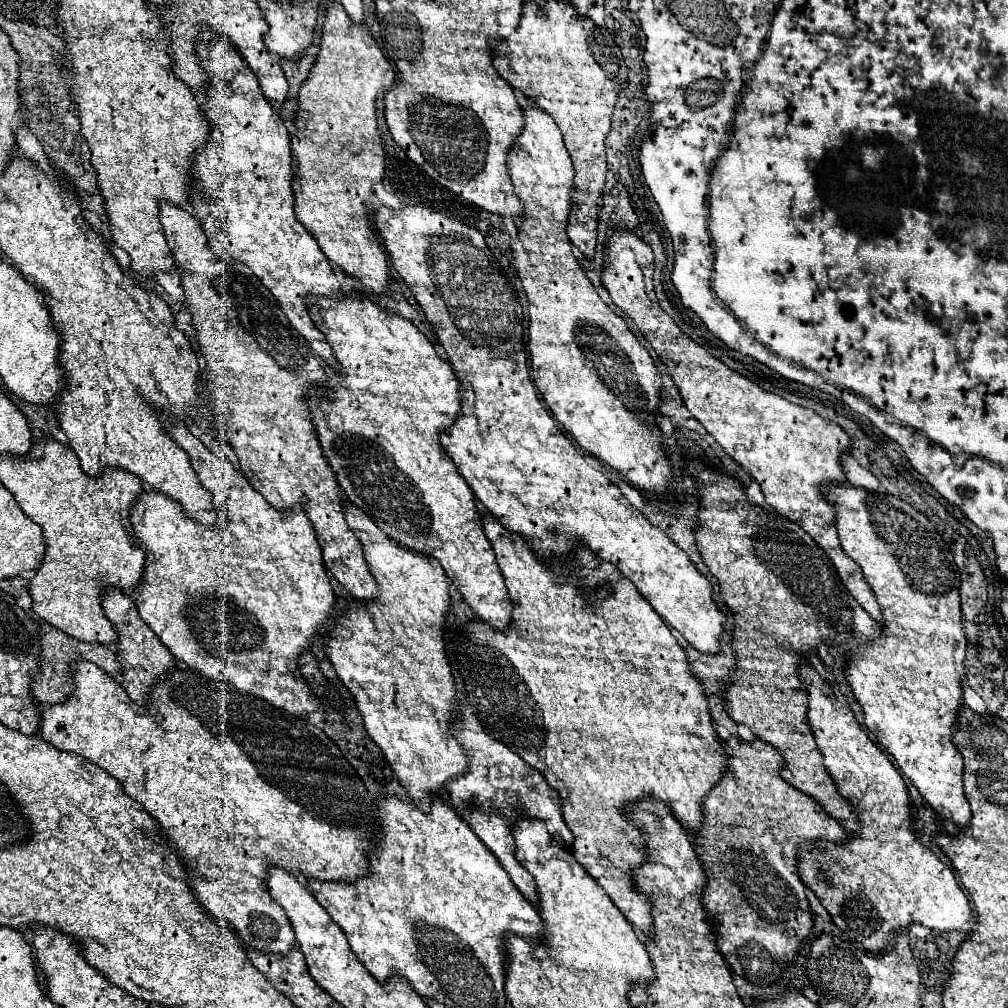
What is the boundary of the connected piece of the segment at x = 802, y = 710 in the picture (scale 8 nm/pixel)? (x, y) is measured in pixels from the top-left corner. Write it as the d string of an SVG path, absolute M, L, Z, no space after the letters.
M687 459L683 469L695 481L703 481L703 489L699 491L699 523L695 529L697 549L709 571L717 577L721 601L729 607L735 619L731 649L737 663L733 665L729 683L723 689L725 711L733 721L747 725L757 737L771 743L783 755L781 777L789 785L819 801L819 805L847 831L857 831L859 821L855 821L857 815L853 805L849 805L837 793L835 785L831 785L831 777L823 767L823 757L811 737L811 729L807 725L807 691L797 677L801 657L807 657L807 653L817 649L825 639L835 639L837 635L853 631L853 617L847 603L849 593L845 585L841 585L841 579L825 551L797 523L789 519L783 521L779 515L767 513L745 495L743 485L737 479L721 475L704 462Z

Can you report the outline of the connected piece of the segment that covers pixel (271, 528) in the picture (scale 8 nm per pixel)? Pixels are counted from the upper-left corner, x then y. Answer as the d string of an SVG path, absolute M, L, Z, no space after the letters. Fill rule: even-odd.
M161 413L159 421L167 427L167 433L173 433L175 443L189 455L199 483L211 493L219 523L215 527L205 527L203 523L187 517L179 501L173 501L163 493L149 493L145 489L135 499L129 521L133 525L135 543L145 551L145 575L135 589L135 605L141 619L177 659L191 665L191 669L205 677L227 681L239 691L261 697L289 713L304 715L323 709L319 697L311 695L311 687L297 669L301 651L309 649L315 631L331 619L335 605L335 595L327 571L323 569L321 547L311 521L299 505L287 511L273 509L227 457L211 453L201 439L189 431L183 415L179 419L167 419L167 413ZM255 683L263 683L263 689L255 691Z

